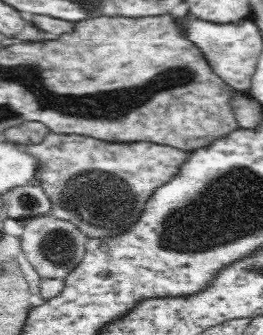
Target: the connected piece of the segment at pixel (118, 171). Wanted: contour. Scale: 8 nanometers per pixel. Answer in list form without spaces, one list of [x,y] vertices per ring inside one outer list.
[[[50,131],[40,144],[25,144],[22,152],[35,158],[38,170],[35,178],[41,181],[41,188],[52,205],[53,216],[72,222],[88,237],[117,236],[139,218],[151,194],[171,180],[171,176],[187,161],[188,152],[151,142],[137,144],[115,144],[96,140],[89,136],[56,134]]]

